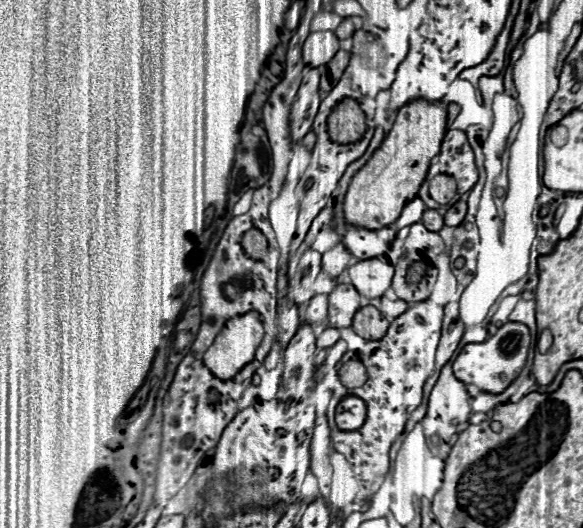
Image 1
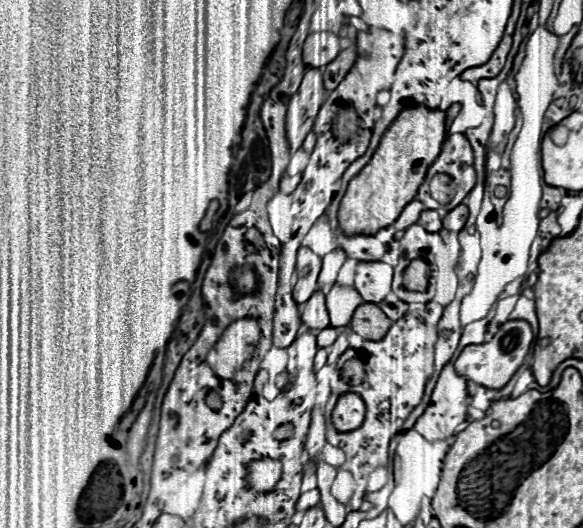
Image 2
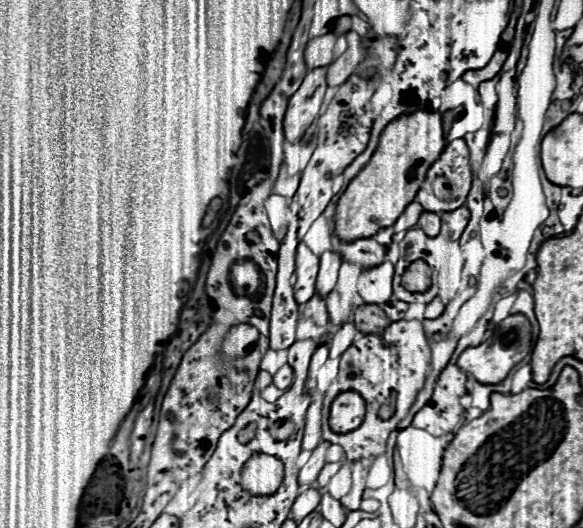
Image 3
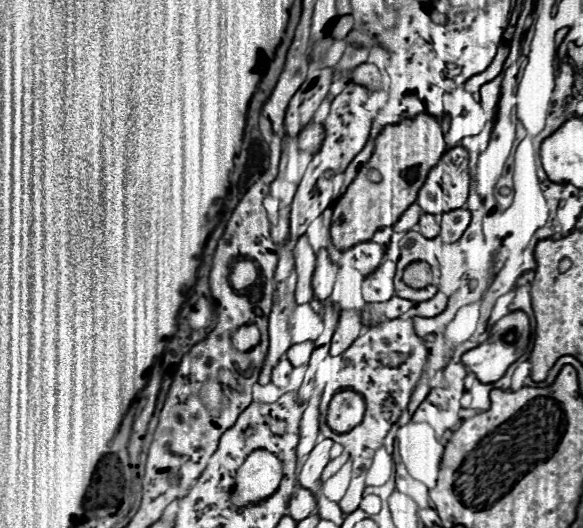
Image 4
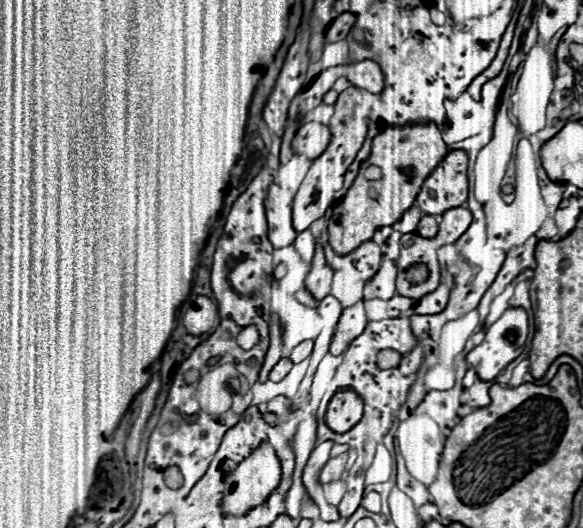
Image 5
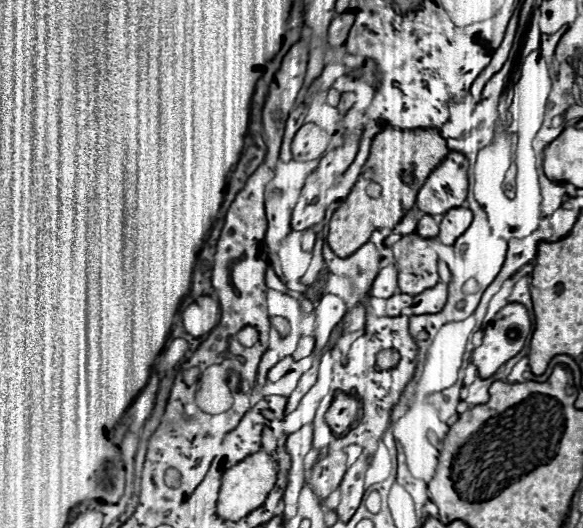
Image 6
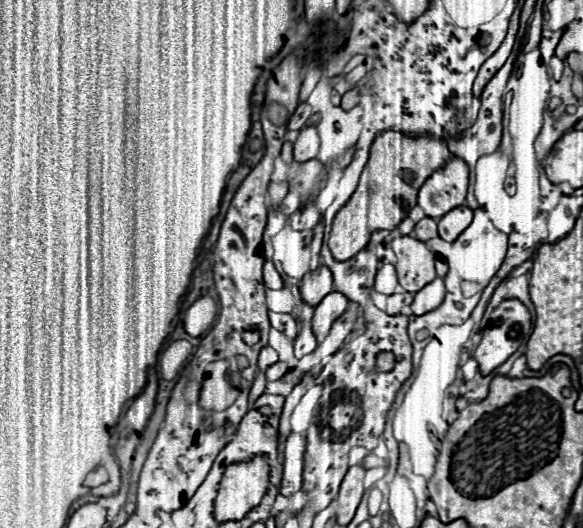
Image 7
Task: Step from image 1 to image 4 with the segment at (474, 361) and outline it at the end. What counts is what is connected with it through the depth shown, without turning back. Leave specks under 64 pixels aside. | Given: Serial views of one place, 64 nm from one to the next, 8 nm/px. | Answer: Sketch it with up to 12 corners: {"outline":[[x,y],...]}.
{"outline":[[522,310],[490,328],[462,364],[484,384],[504,376],[528,348]]}

